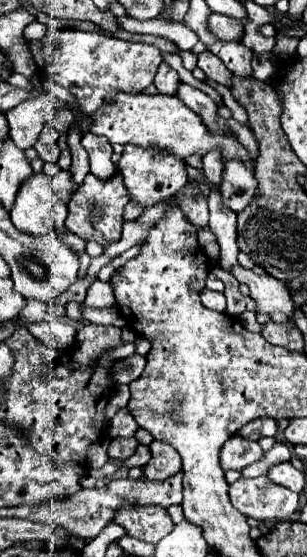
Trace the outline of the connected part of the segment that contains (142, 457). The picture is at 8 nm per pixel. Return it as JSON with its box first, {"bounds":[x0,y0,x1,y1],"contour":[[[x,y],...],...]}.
{"bounds":[108,445,150,467],"contour":[[[140,445],[138,449],[136,449],[136,453],[130,457],[130,459],[126,459],[126,461],[120,461],[118,459],[112,459],[108,457],[109,463],[116,463],[116,465],[120,465],[120,467],[144,467],[148,461],[150,461],[150,449],[148,447],[144,447],[144,445]]]}

